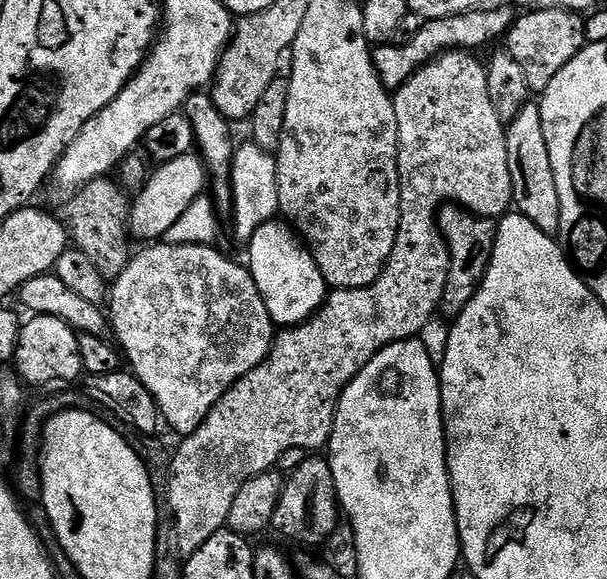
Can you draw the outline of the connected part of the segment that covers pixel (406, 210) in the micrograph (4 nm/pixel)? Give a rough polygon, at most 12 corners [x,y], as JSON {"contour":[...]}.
{"contour":[[466,50],[394,95],[399,227],[180,441],[180,555],[253,476],[322,451],[343,389],[436,317],[439,207],[512,209],[507,131]]}

